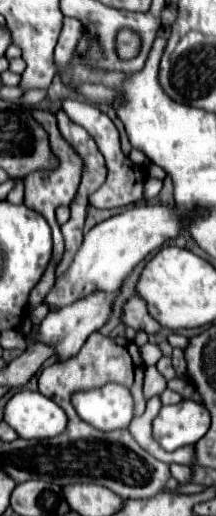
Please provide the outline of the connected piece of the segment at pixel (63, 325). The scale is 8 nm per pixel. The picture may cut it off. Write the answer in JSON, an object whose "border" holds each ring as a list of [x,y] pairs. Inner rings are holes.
{"border":[[[120,289],[112,291],[112,293],[94,291],[88,297],[78,299],[78,303],[72,303],[70,307],[62,307],[62,311],[50,311],[46,315],[46,319],[40,323],[40,333],[36,335],[36,339],[46,341],[46,343],[54,343],[54,347],[58,347],[58,357],[60,359],[74,357],[74,353],[78,353],[80,347],[84,345],[84,341],[94,331],[98,331],[106,325],[106,321],[112,315],[112,305],[114,305],[118,295],[120,295]]]}

